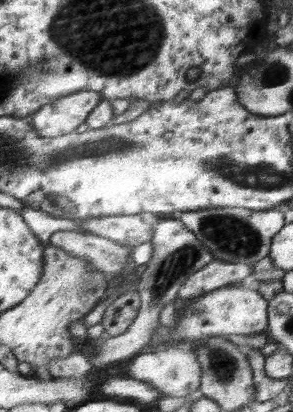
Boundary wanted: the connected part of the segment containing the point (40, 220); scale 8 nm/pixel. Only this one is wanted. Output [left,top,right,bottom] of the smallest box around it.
[19,205,85,248]

